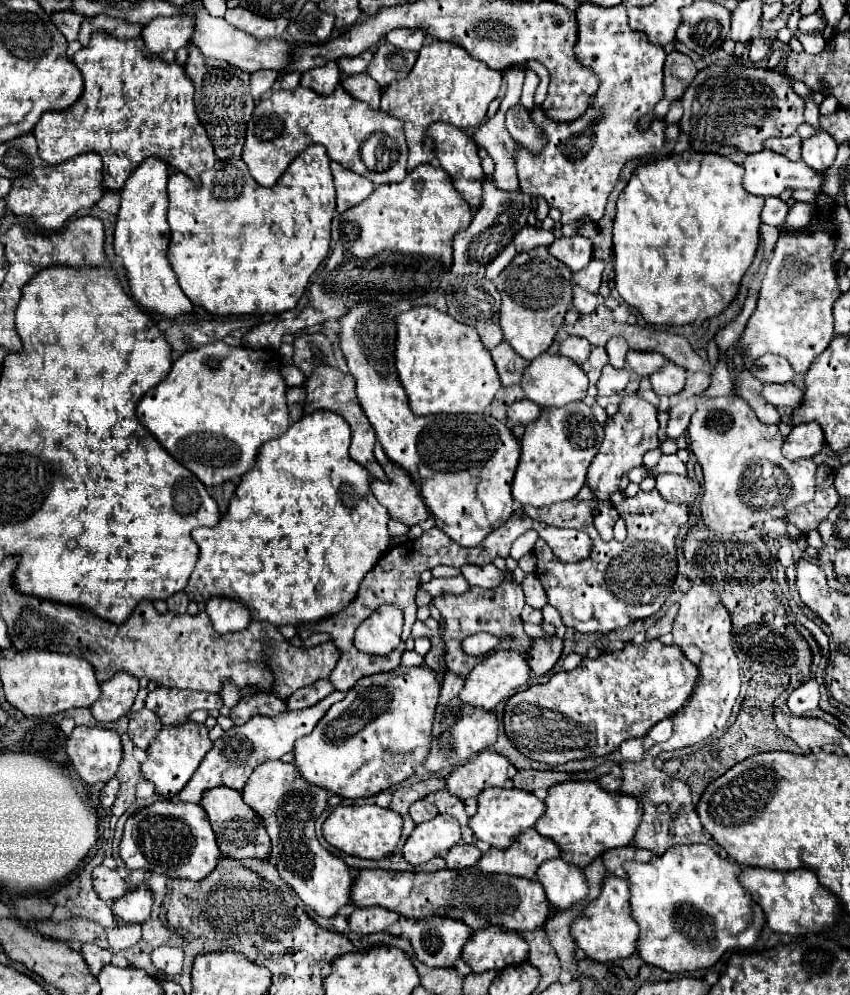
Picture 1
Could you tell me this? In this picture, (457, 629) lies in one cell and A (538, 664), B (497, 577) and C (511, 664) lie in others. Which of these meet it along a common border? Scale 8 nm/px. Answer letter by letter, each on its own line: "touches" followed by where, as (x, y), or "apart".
A: touches (529, 646)
B: touches (491, 588)
C: touches (511, 649)

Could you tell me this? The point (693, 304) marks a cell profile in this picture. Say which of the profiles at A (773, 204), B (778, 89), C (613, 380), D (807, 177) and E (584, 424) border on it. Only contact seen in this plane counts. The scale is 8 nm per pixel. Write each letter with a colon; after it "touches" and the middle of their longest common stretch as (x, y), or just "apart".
A: touches (761, 210)
B: touches (703, 152)
C: apart
D: touches (745, 188)
E: apart

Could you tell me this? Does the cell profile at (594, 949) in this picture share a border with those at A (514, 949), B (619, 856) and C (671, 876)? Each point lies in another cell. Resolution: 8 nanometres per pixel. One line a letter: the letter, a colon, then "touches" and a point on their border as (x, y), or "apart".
A: apart
B: touches (616, 876)
C: touches (632, 915)

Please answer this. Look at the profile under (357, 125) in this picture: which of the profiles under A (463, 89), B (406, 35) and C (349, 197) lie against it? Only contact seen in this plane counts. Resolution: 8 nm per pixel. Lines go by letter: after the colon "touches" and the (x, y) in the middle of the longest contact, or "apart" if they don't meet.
A: touches (403, 133)
B: apart
C: touches (353, 171)

